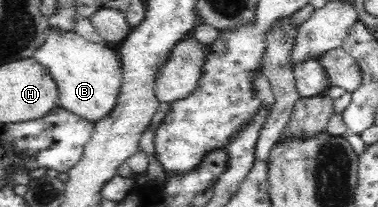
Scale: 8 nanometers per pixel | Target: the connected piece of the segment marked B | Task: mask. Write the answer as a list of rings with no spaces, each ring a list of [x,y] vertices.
[[[46,28],[45,33],[44,44],[34,51],[32,57],[46,67],[56,81],[60,89],[58,106],[94,123],[108,116],[116,106],[123,78],[121,61],[116,52],[107,45],[88,41],[72,30]]]

